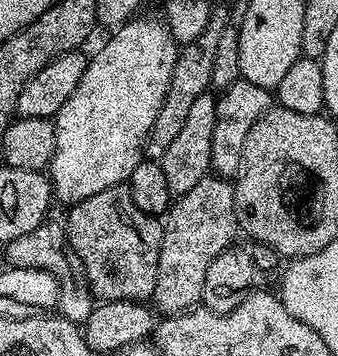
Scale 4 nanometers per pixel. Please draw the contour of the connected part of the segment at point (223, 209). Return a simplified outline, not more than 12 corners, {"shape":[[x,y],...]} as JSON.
{"shape":[[198,179],[162,224],[161,314],[202,301],[238,234],[231,180]]}

